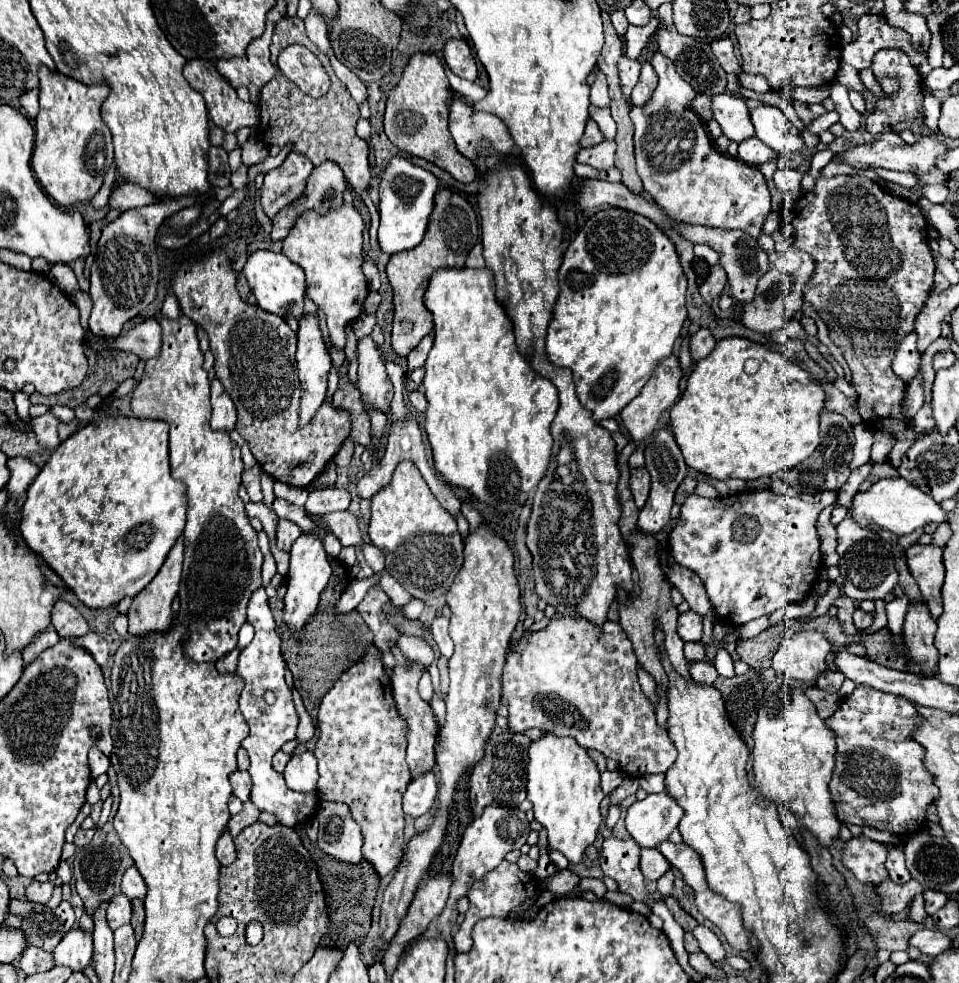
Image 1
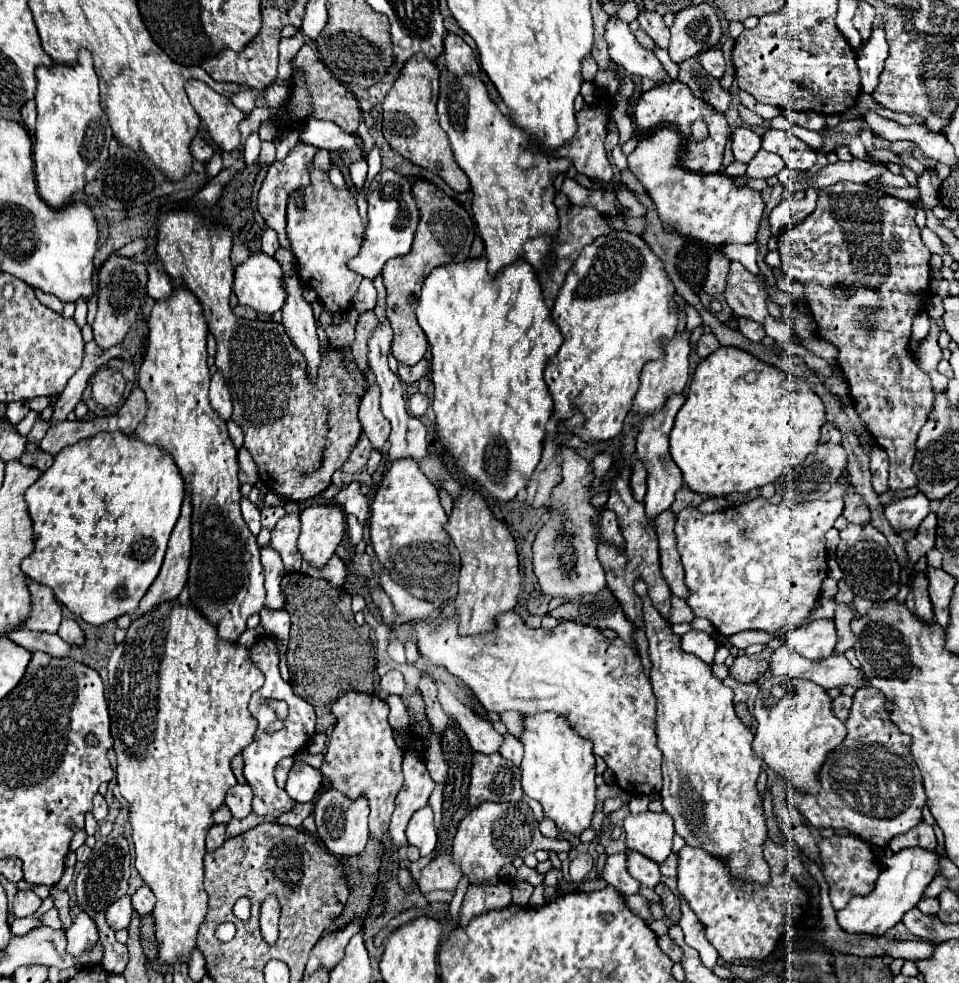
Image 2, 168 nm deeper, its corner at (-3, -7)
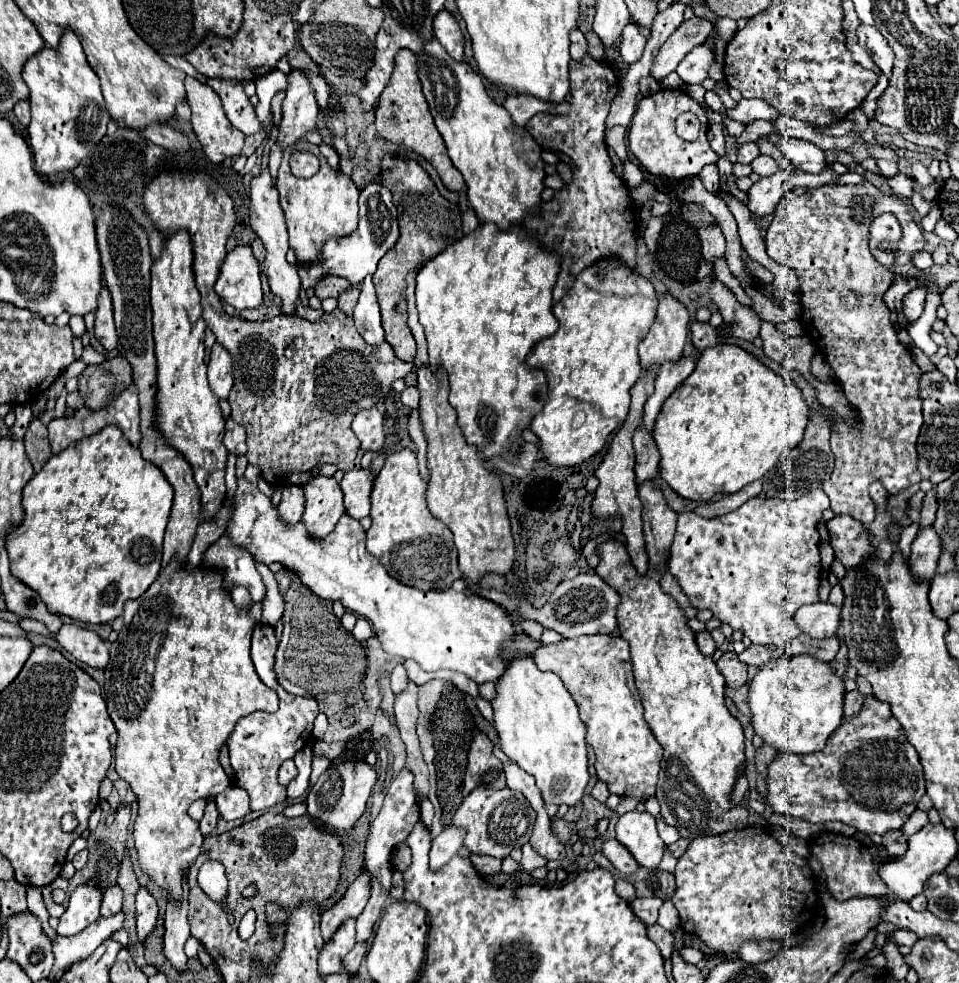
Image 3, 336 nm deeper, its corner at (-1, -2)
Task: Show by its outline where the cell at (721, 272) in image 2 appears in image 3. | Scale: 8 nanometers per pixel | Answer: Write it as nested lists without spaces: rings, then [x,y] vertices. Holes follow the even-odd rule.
[[[718,225],[698,229],[698,237],[702,241],[702,255],[706,257],[706,261],[712,263],[714,257],[724,255],[724,233]]]

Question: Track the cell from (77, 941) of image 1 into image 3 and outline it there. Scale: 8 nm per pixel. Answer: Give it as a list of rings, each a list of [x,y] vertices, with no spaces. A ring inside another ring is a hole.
[[[86,881],[78,885],[70,895],[66,913],[60,917],[60,925],[56,929],[58,935],[72,937],[82,929],[86,929],[92,921],[96,921],[100,917],[100,901],[102,891],[98,883]]]

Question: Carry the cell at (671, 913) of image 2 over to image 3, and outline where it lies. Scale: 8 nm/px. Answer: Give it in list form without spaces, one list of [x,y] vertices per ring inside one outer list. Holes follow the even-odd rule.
[[[654,869],[648,877],[646,877],[646,887],[654,893],[654,897],[660,899],[672,899],[674,893],[674,875],[662,869]]]

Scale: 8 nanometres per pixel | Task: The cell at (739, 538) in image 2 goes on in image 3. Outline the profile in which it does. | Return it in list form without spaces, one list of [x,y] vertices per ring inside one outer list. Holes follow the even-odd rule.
[[[822,489],[798,497],[798,501],[786,499],[748,499],[736,511],[722,517],[704,519],[690,513],[678,515],[676,535],[670,547],[668,571],[678,579],[682,591],[688,595],[696,609],[712,609],[714,617],[728,623],[732,629],[740,629],[750,637],[752,645],[774,645],[774,657],[782,657],[788,643],[802,631],[794,623],[794,613],[802,605],[818,603],[820,585],[820,535],[816,529],[822,511],[830,507],[830,499]]]

